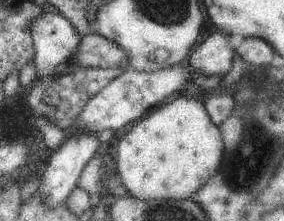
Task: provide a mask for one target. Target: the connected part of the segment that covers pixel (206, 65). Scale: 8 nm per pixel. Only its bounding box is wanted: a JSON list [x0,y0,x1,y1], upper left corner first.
[184,31,235,79]

